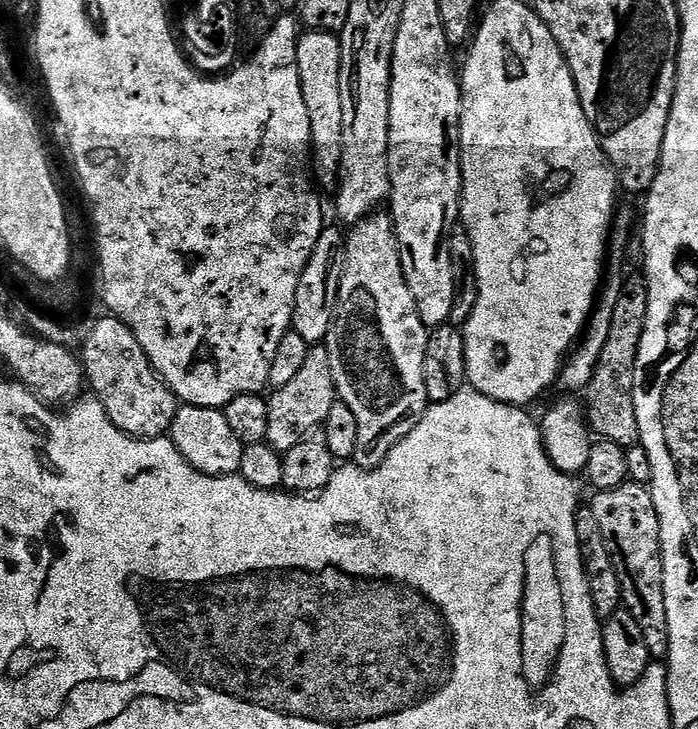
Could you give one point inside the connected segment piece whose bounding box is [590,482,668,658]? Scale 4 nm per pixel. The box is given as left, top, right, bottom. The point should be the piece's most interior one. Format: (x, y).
(630, 528)

